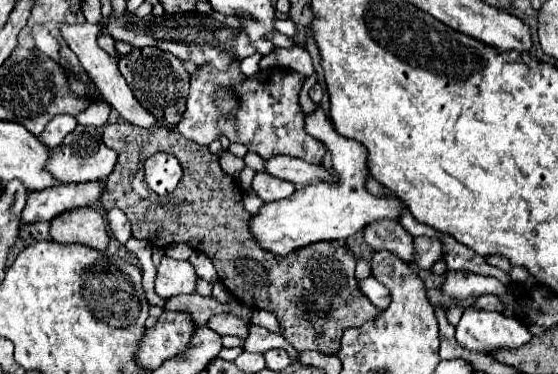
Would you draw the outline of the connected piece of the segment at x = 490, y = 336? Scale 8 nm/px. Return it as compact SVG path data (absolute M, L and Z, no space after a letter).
M465 309L455 327L455 339L463 349L489 355L501 349L519 349L533 333L513 317L495 311Z

